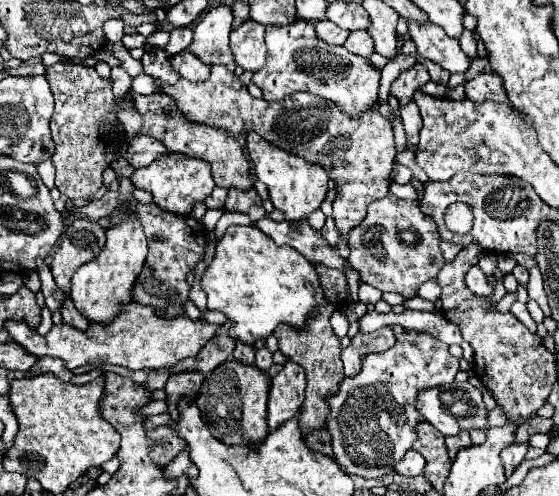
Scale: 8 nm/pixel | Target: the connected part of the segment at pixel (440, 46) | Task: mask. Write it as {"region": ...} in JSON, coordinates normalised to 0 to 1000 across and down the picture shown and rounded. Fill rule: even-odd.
{"region":[[[728,44],[728,52],[732,73],[757,117],[782,125],[803,145],[835,145],[843,121],[821,97],[821,81],[803,77],[782,48],[771,44]]]}

